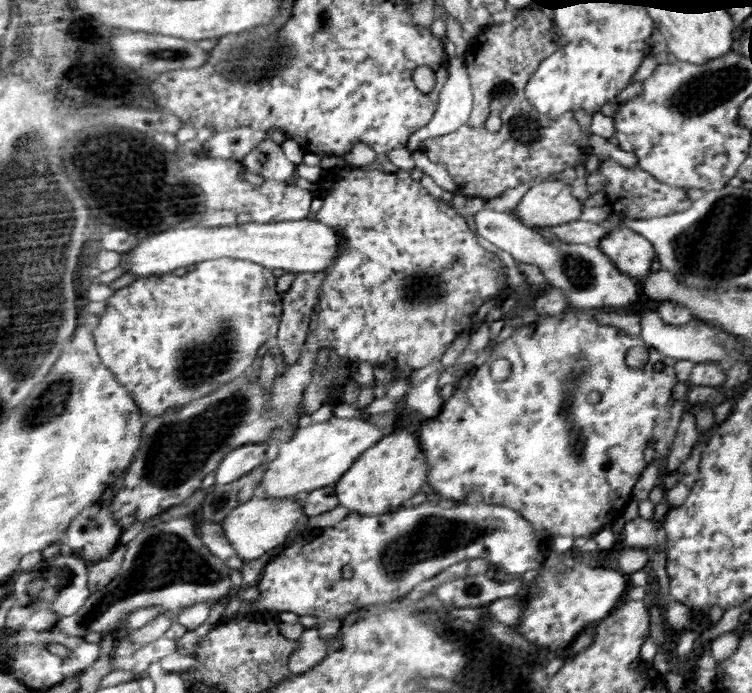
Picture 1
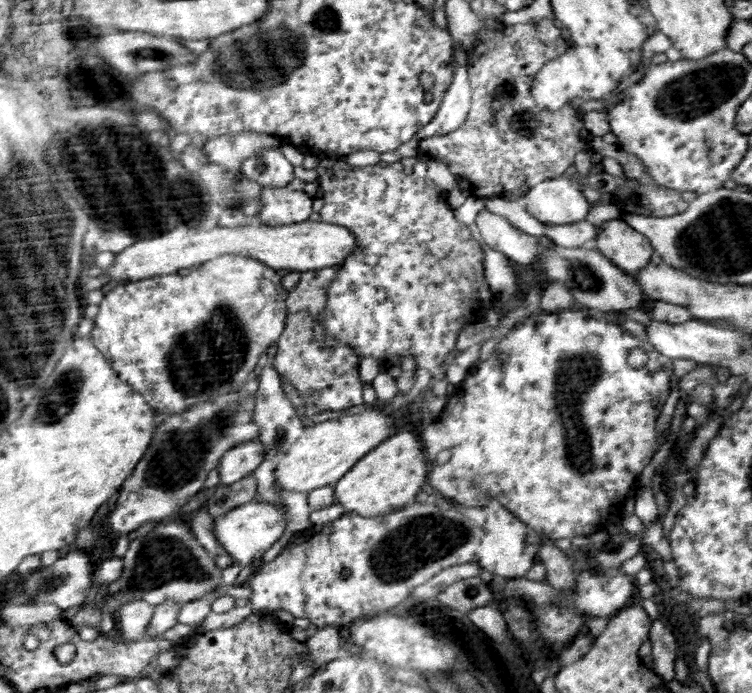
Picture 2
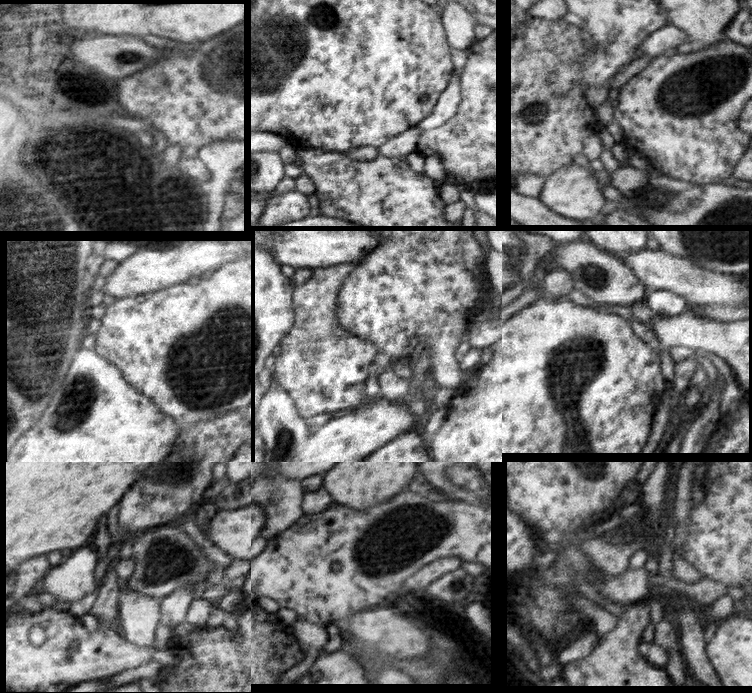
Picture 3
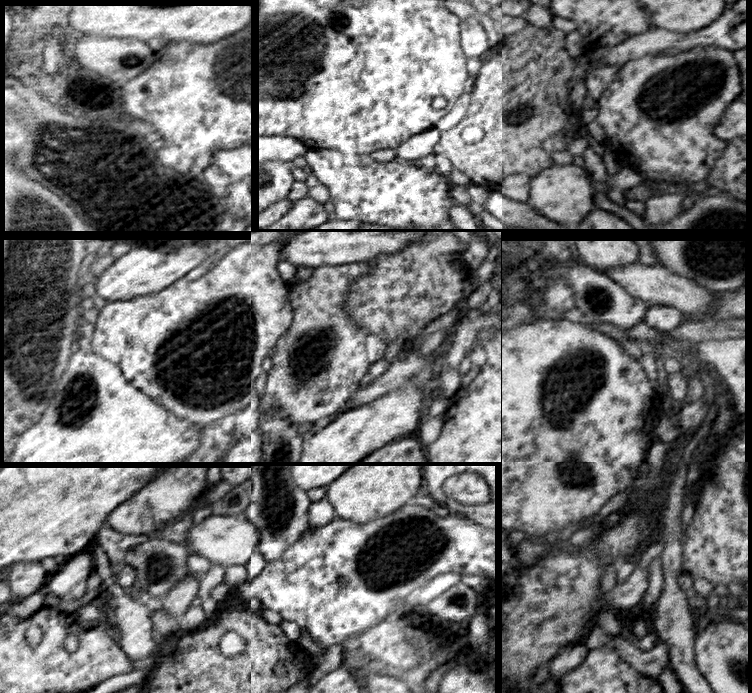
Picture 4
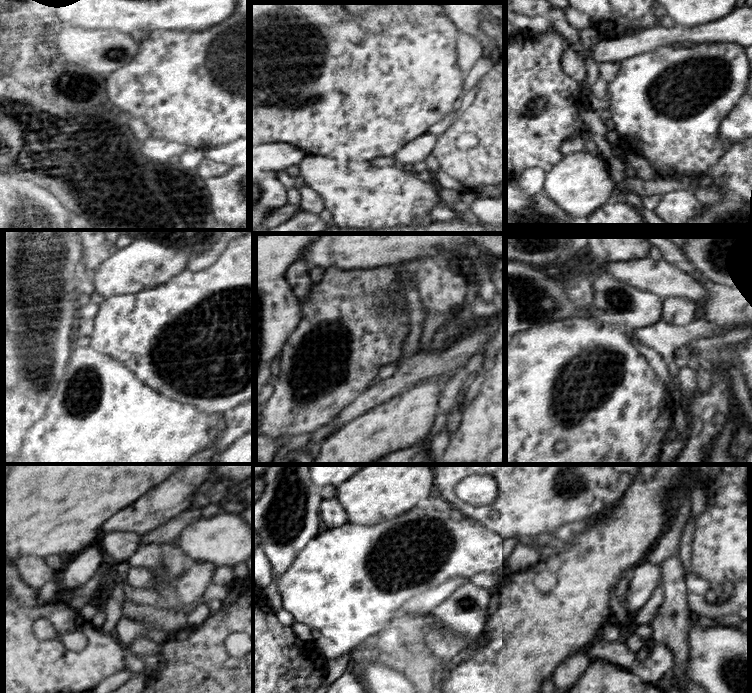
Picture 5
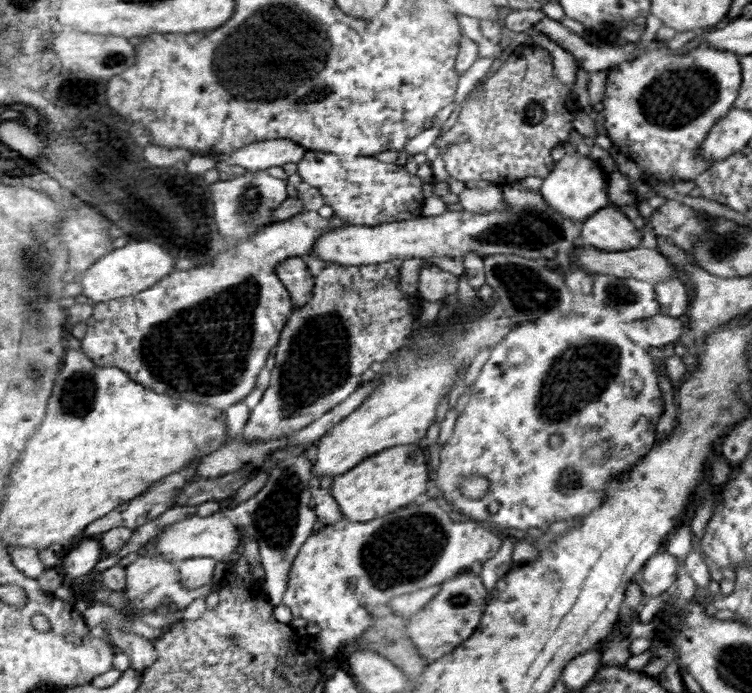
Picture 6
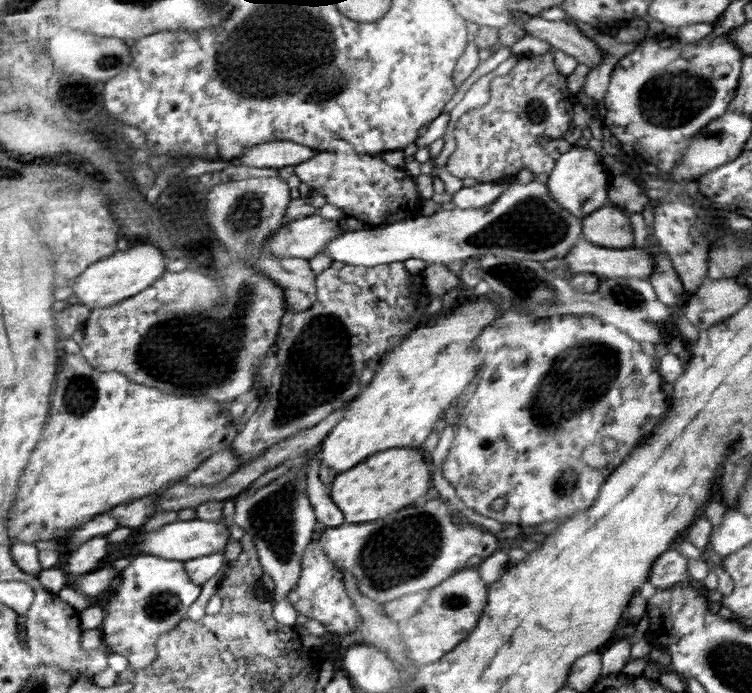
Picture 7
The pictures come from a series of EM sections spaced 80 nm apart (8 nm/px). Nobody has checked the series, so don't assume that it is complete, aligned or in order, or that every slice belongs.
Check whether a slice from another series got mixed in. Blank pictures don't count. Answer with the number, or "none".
none

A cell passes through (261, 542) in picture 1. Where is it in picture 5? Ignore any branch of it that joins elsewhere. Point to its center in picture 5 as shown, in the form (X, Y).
(226, 540)

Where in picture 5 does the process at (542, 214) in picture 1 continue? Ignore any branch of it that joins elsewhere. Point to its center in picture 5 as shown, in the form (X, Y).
(580, 184)

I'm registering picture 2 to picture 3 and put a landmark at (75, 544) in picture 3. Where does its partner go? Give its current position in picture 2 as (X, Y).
(70, 545)

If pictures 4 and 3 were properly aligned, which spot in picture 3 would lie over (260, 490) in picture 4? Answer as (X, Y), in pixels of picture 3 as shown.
(256, 477)

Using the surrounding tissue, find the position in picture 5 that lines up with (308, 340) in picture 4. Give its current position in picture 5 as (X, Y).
(315, 345)

